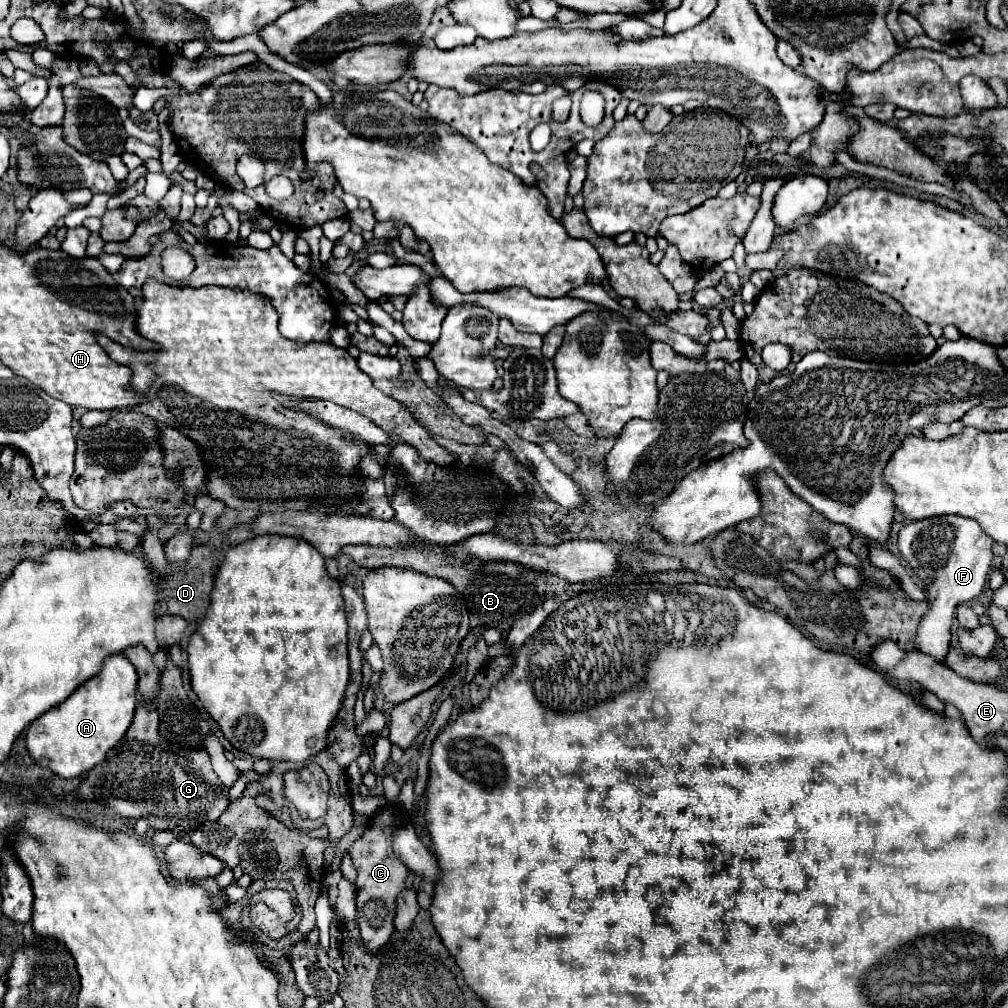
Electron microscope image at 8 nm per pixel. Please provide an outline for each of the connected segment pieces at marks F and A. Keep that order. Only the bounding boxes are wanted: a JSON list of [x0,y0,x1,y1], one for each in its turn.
[[898,515,992,663],[26,655,138,779]]

